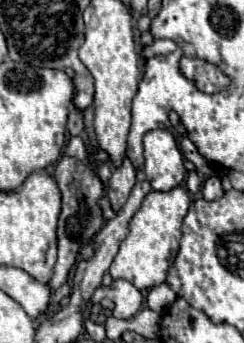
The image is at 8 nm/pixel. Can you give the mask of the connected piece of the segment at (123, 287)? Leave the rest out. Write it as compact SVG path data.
M124 279L112 281L108 287L98 287L96 293L92 295L92 303L100 303L102 299L112 299L114 301L114 311L112 315L118 319L130 319L142 309L142 293Z

